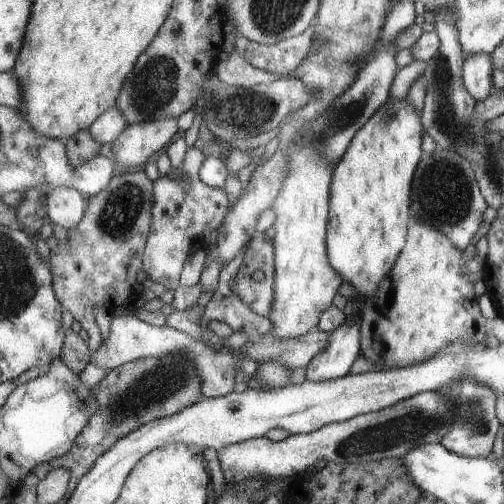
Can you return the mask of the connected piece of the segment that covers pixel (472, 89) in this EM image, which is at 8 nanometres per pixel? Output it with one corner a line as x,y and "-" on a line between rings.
471,53
462,60
462,83
475,102
491,94
492,67
487,53

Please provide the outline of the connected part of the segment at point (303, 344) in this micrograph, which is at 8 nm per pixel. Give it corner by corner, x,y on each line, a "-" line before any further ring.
313,329
299,338
283,339
281,341
267,334
267,336
260,336
254,341
249,350
249,357
256,362
273,361
287,368
295,369
306,366
319,351
326,349
327,343
330,341
328,336
329,333
324,333
317,329

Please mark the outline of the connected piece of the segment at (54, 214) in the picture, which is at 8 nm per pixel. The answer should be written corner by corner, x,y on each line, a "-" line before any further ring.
63,187
54,188
46,201
46,214
50,222
73,230
86,214
86,200
79,191

